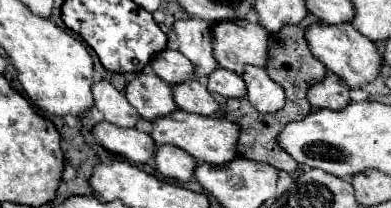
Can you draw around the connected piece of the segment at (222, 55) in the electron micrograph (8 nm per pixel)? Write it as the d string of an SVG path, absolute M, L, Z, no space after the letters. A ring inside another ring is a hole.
M247 20L219 22L213 26L213 52L219 66L243 74L245 66L265 68L269 62L269 32Z

